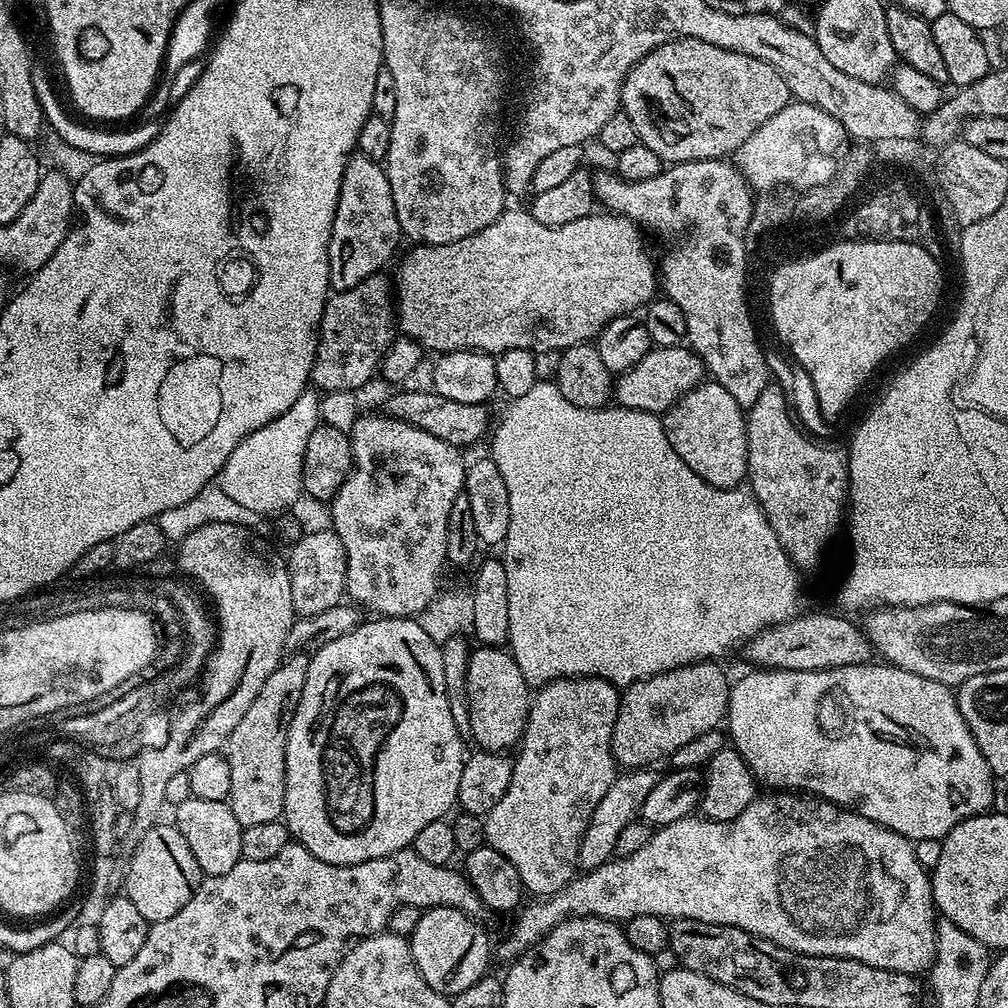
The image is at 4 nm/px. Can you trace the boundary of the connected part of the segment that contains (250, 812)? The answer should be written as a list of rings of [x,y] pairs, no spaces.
[[[307,651],[297,652],[300,653],[292,657],[289,655],[274,670],[274,674],[262,682],[258,698],[250,702],[250,710],[242,714],[242,722],[234,726],[226,745],[230,762],[230,794],[226,802],[230,810],[234,810],[234,818],[238,818],[243,829],[280,820],[284,814],[288,727],[302,698],[302,686],[306,686],[310,659]]]

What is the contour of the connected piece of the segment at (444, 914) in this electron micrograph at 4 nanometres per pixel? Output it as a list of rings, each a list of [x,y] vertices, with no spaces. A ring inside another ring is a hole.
[[[457,908],[422,911],[422,922],[418,922],[410,943],[414,962],[430,990],[451,998],[474,986],[489,971],[488,936],[483,926],[476,923],[480,922]]]

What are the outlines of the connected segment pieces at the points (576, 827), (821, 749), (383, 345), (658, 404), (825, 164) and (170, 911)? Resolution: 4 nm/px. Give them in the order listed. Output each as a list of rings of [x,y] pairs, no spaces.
[[[574,676],[571,678],[551,680],[549,684],[543,685],[537,692],[540,693],[538,693],[537,696],[535,693],[534,699],[531,701],[528,709],[528,724],[524,727],[522,743],[518,748],[520,757],[518,755],[515,757],[512,766],[510,786],[506,790],[506,794],[502,794],[502,798],[494,806],[494,810],[488,812],[484,820],[484,834],[487,847],[498,850],[511,862],[514,866],[514,870],[518,870],[518,878],[522,878],[525,893],[532,895],[533,892],[533,894],[536,895],[533,897],[547,898],[553,896],[555,892],[560,892],[564,888],[564,885],[577,875],[580,843],[586,834],[588,819],[594,814],[598,802],[602,802],[602,798],[606,795],[606,790],[610,790],[610,786],[617,778],[618,765],[616,759],[612,756],[612,731],[614,730],[614,722],[618,718],[622,692],[617,685],[612,683],[611,679],[603,680],[601,676]]]
[[[869,662],[858,666],[842,666],[841,668],[827,668],[826,670],[786,670],[785,668],[770,668],[767,670],[752,670],[749,676],[733,683],[728,698],[728,715],[726,717],[726,732],[730,737],[731,747],[748,761],[752,775],[764,780],[772,790],[799,790],[805,794],[815,794],[821,800],[829,800],[832,804],[839,804],[898,834],[902,834],[913,842],[920,840],[939,841],[947,832],[954,830],[958,822],[971,816],[981,816],[993,807],[992,799],[996,796],[996,784],[982,750],[978,750],[978,742],[974,734],[966,726],[956,704],[956,692],[949,685],[939,684],[930,678],[922,678],[913,672],[901,668],[893,668],[887,662]]]
[[[384,274],[366,278],[345,292],[332,292],[324,303],[316,341],[311,383],[321,393],[356,392],[378,372],[394,339],[394,284]]]
[[[687,346],[675,348],[657,348],[638,362],[630,370],[619,373],[614,380],[614,400],[621,409],[635,412],[654,412],[663,414],[675,406],[680,397],[685,396],[691,388],[705,379],[706,369],[700,357]]]
[[[790,102],[774,118],[762,122],[734,153],[740,175],[753,189],[776,190],[783,184],[804,184],[805,189],[818,187],[836,175],[836,155],[844,148],[846,133],[826,110],[799,102]]]
[[[171,823],[160,824],[157,828],[152,828],[136,844],[136,849],[132,852],[132,861],[128,864],[128,877],[124,880],[123,891],[134,902],[135,908],[152,924],[162,922],[166,918],[174,918],[186,902],[190,902],[192,893],[200,886],[202,873],[194,854],[190,854],[190,846],[186,846],[186,838]]]

